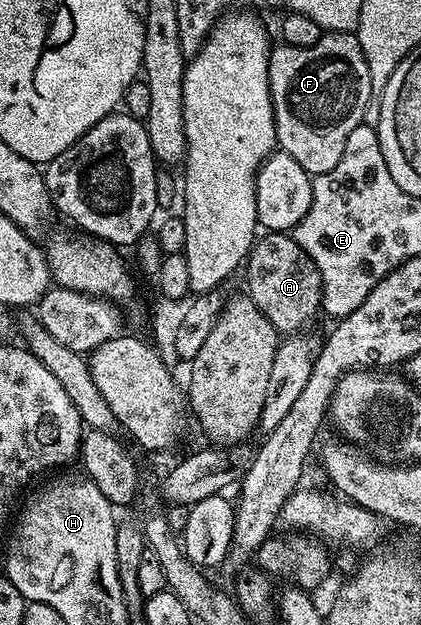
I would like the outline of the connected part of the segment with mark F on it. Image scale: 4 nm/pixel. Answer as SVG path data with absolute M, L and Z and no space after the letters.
M328 32L313 46L304 48L280 43L271 50L269 78L273 136L278 147L312 178L333 170L333 166L341 162L341 154L345 154L345 138L349 138L349 134L363 123L370 102L369 62L365 62L357 36L349 32Z

